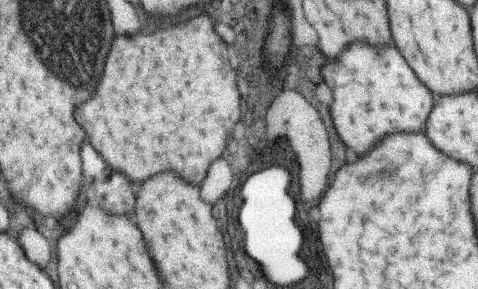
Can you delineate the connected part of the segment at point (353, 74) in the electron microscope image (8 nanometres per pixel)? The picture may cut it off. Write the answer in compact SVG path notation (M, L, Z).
M352 44L340 60L332 60L322 70L334 96L330 114L338 136L358 156L368 154L384 136L394 132L426 132L436 98L406 62L394 46L388 50L378 50L366 44Z

